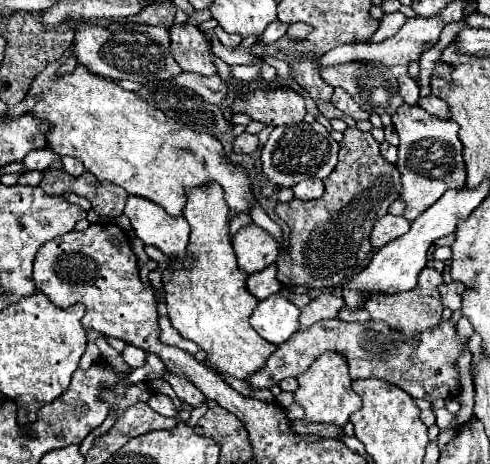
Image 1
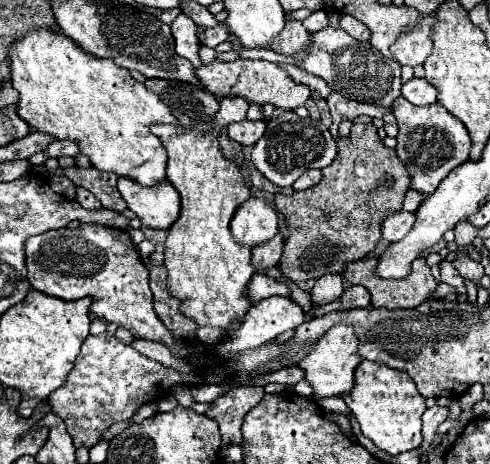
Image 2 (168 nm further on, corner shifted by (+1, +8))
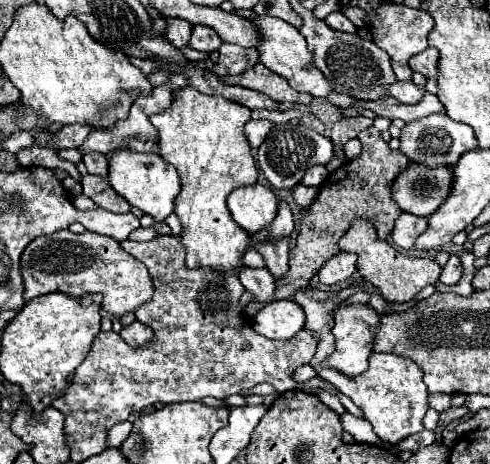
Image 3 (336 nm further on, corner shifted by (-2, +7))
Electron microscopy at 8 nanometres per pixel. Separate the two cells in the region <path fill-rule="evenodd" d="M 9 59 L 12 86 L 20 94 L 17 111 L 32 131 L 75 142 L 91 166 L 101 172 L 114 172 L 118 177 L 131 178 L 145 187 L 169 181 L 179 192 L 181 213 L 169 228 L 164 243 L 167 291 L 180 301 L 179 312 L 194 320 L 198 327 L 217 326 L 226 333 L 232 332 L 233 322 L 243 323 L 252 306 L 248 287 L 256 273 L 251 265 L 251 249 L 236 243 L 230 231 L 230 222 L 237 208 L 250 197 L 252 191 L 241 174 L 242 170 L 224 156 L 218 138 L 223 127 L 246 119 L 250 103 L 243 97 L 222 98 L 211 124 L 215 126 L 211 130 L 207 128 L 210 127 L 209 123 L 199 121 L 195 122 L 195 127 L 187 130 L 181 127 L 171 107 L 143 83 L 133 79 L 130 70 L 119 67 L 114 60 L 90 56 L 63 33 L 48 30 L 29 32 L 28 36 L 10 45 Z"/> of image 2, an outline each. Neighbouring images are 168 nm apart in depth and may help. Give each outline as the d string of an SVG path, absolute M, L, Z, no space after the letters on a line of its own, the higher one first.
M48 30L29 32L28 36L10 45L9 59L12 86L20 94L17 111L32 131L75 142L91 166L101 172L114 172L118 177L131 178L145 187L158 186L167 181L167 152L150 128L159 124L181 127L181 124L171 107L143 83L133 79L130 70L119 67L114 60L90 56L63 33Z
M228 97L220 99L219 111L209 130L209 123L195 122L195 127L185 129L173 125L153 125L150 128L155 136L159 137L167 152L167 181L175 187L180 194L181 213L175 224L167 232L165 240L165 269L167 269L167 291L170 296L180 301L179 312L183 316L194 320L198 327L219 327L226 333L232 332L233 322L243 323L247 311L251 308L248 287L251 278L256 274L251 265L251 249L248 246L236 243L230 231L230 222L237 208L247 200L252 191L245 182L241 169L234 161L224 156L219 146L218 138L223 127L231 123L246 119L250 103L243 97Z

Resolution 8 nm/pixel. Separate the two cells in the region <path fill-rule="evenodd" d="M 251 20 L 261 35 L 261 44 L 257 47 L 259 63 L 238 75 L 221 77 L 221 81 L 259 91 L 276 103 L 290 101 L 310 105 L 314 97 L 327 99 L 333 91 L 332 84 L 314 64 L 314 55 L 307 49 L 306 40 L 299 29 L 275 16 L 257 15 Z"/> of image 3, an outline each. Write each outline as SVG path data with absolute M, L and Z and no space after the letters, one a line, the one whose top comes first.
M257 15L251 20L261 35L261 44L257 47L259 63L284 77L289 81L290 87L299 93L308 93L313 98L327 99L333 91L332 84L314 64L314 55L307 49L306 40L299 33L299 29L275 16Z
M262 63L249 67L238 75L221 77L221 81L228 85L238 85L259 91L276 103L290 101L294 104L310 105L313 99L308 93L299 93L292 89L289 81L266 68Z

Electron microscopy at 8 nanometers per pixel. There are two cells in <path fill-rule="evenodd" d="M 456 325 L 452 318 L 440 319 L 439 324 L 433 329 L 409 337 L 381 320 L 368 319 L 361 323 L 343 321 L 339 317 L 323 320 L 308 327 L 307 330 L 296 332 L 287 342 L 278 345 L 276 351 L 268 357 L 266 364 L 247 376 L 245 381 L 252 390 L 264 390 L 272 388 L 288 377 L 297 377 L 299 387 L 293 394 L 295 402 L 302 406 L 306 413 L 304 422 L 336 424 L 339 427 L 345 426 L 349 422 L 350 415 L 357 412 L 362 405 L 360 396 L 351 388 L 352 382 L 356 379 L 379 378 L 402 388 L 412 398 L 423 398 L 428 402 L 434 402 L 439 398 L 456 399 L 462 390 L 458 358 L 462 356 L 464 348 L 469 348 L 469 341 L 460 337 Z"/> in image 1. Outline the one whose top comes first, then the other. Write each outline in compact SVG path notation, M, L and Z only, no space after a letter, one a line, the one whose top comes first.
M339 317L323 320L308 327L307 330L296 332L287 342L278 345L276 351L268 357L266 364L259 368L257 372L247 376L245 381L252 390L272 388L272 386L279 384L281 380L285 380L288 377L300 377L300 374L306 372L312 361L316 360L317 356L320 356L323 352L336 351L341 352L348 361L349 373L353 381L356 379L379 378L402 388L412 398L423 398L428 402L434 402L434 400L439 398L444 400L456 399L456 396L462 390L460 372L458 372L458 358L462 356L464 348L469 348L469 341L460 337L458 330L456 330L456 325L452 318L449 320L440 319L439 324L436 324L433 329L428 329L409 337L403 334L401 330L391 327L381 320L368 319L366 322L361 323L343 321Z
M323 352L297 379L299 387L293 394L295 402L302 406L306 413L304 422L343 427L349 422L350 415L357 412L362 405L360 396L351 388L353 380L350 377L348 361L341 352Z

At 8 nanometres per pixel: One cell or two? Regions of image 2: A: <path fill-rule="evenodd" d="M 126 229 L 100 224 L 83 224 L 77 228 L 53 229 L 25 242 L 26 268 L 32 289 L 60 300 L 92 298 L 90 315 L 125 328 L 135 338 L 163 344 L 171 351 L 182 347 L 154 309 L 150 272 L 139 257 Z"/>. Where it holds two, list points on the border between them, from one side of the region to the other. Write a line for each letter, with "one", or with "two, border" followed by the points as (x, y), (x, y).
A: one

